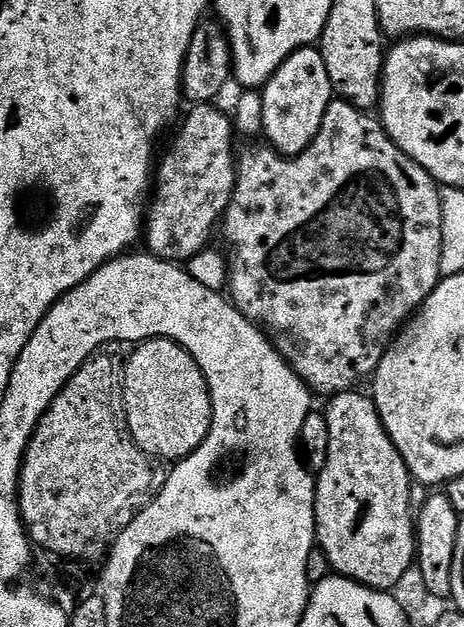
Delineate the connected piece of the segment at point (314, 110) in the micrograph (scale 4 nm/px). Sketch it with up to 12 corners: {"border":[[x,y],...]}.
{"border":[[314,46],[261,94],[261,135],[281,156],[308,148],[335,99]]}

